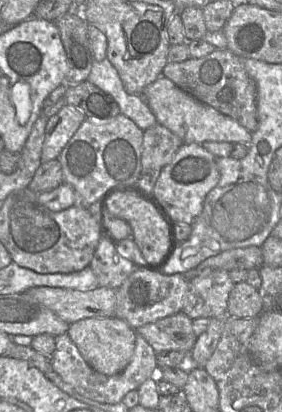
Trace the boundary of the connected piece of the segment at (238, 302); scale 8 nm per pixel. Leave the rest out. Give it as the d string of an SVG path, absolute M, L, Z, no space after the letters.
M246 281L234 285L228 298L228 316L235 318L258 317L263 311L257 289Z

